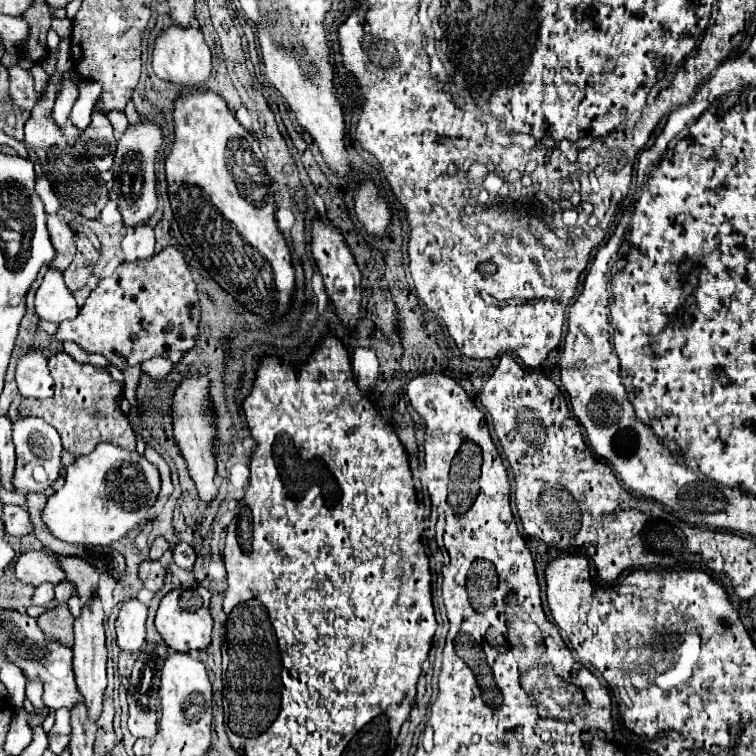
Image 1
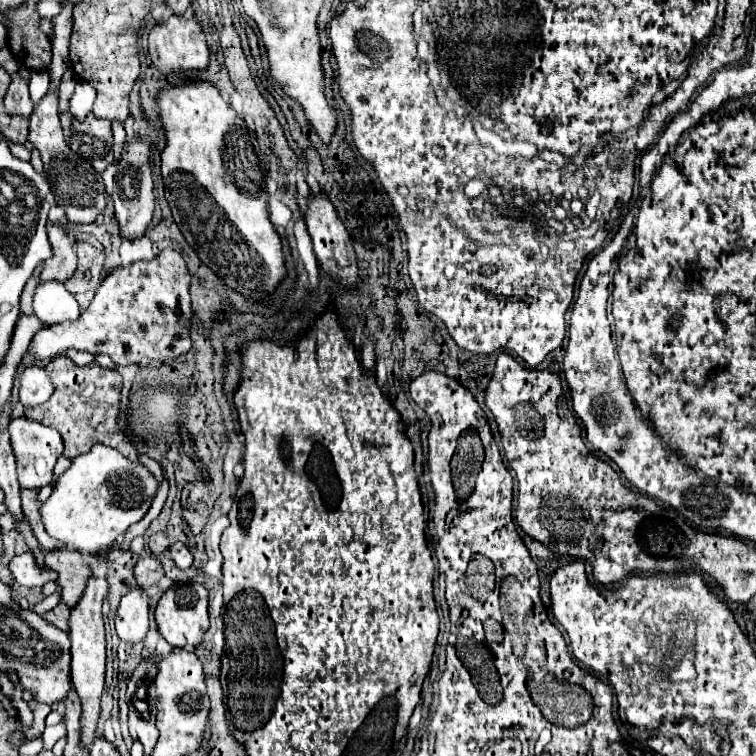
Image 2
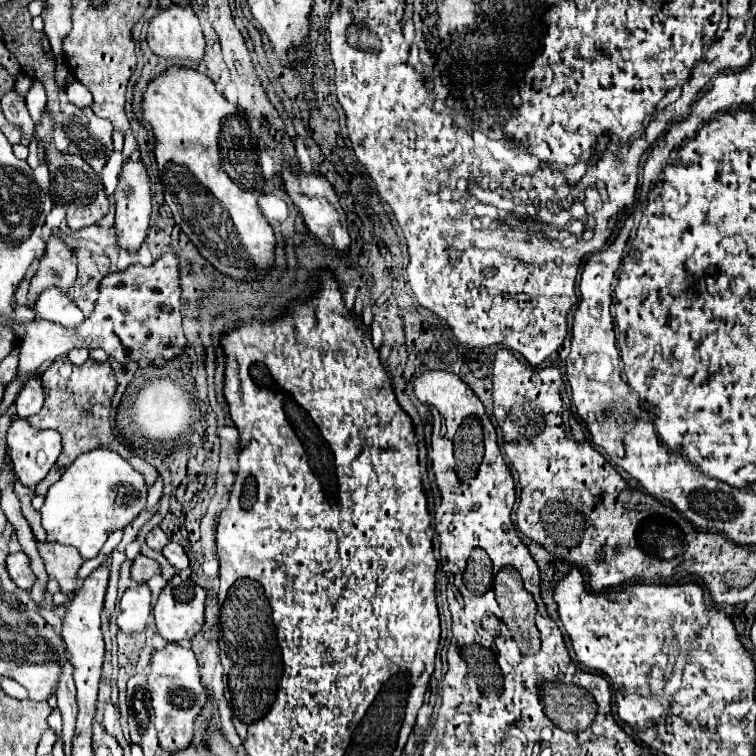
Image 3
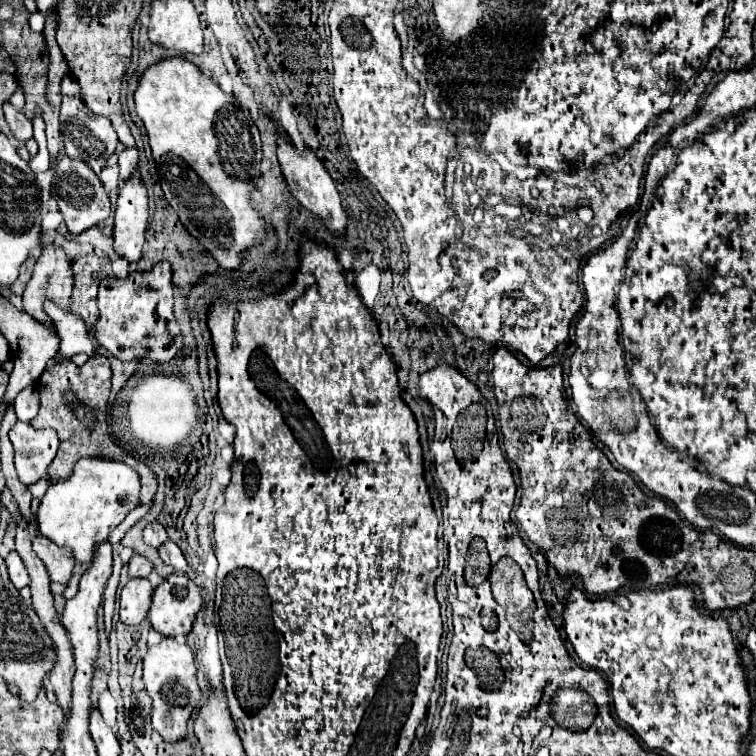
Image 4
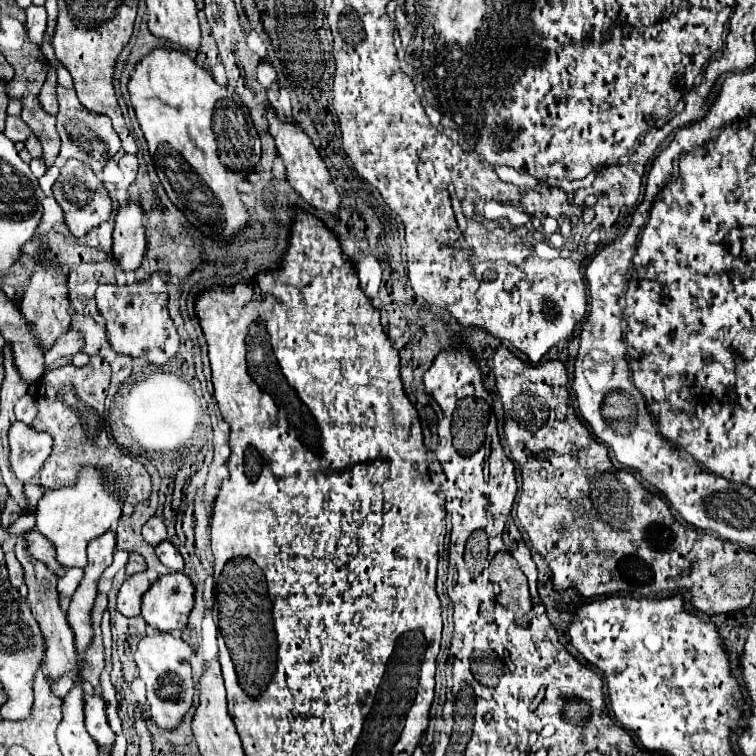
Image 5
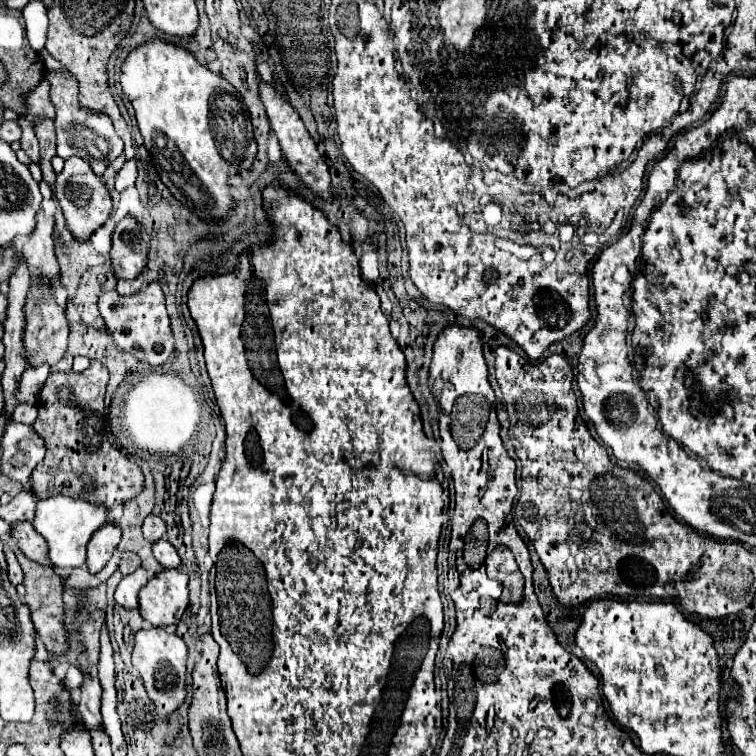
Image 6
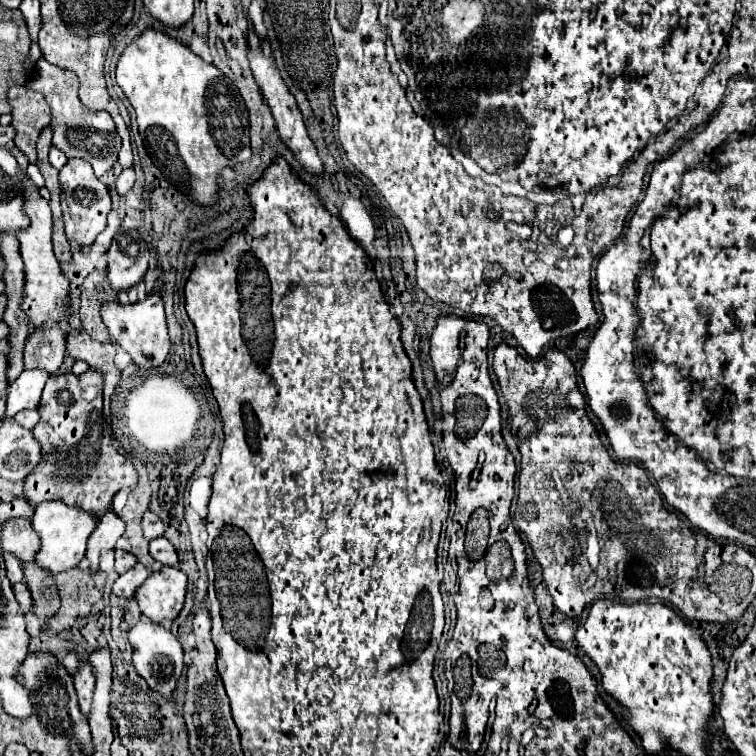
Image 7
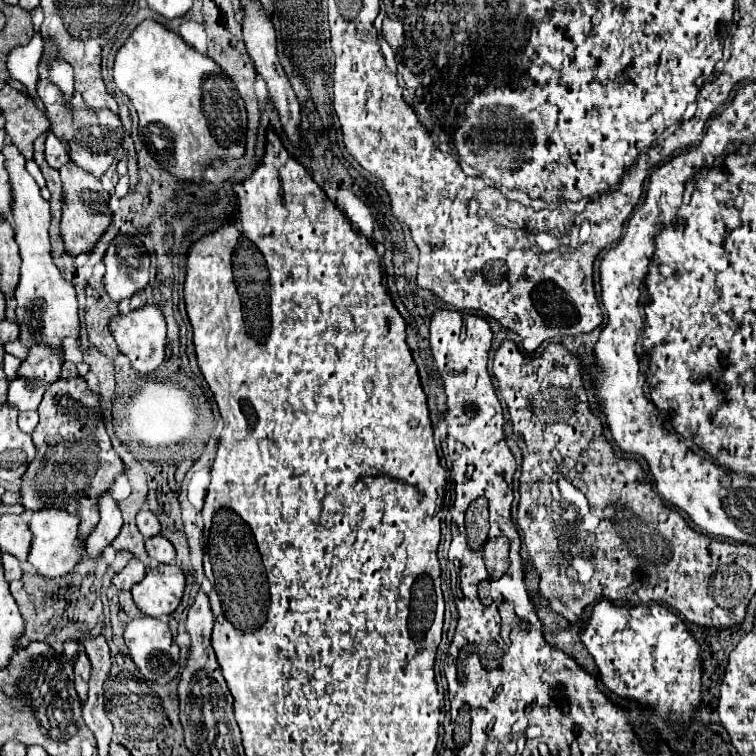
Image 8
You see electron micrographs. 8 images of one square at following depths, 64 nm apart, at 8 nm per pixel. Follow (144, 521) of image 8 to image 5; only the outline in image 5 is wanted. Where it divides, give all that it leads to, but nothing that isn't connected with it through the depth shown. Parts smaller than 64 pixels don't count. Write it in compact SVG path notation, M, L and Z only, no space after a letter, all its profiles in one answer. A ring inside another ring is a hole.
M152 516L144 528L142 528L142 534L144 534L144 540L150 544L150 546L158 546L158 542L164 542L166 540L166 526L160 518Z

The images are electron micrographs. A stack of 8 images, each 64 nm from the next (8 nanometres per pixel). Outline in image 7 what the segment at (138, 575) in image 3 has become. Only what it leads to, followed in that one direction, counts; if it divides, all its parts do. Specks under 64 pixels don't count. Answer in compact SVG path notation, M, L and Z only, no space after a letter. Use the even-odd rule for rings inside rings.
M116 550L116 572L118 574L124 574L128 572L134 564L138 562L138 558L126 550Z

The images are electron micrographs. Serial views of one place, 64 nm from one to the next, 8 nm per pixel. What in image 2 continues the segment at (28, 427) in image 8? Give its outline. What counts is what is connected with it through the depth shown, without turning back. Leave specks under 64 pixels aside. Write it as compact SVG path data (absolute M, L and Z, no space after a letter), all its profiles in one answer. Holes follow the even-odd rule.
M32 362L20 372L20 402L24 406L44 404L52 396L52 392L52 380L46 374L44 366L40 366L40 362Z

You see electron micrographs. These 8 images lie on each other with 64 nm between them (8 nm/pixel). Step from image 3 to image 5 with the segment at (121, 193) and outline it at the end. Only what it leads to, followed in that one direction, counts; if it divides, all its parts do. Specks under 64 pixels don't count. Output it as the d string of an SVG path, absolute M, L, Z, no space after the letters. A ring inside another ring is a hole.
M128 200L116 210L112 254L124 270L136 270L144 260L146 236L142 216L142 206L132 200Z

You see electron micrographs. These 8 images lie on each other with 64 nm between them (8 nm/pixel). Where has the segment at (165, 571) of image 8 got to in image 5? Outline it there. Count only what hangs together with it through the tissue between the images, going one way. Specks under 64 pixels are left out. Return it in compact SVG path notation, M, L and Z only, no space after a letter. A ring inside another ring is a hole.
M170 572L152 584L144 596L142 618L160 632L182 630L194 608L194 584L182 572Z

